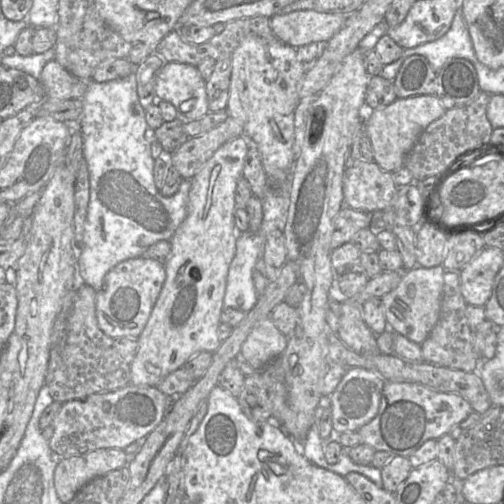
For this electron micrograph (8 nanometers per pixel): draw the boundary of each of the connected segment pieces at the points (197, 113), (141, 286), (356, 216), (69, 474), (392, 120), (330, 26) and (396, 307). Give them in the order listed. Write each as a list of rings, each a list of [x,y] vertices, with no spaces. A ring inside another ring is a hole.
[[[170,62],[160,70],[155,93],[158,101],[167,101],[177,110],[183,123],[197,120],[209,112],[206,81],[196,66]]]
[[[143,256],[118,263],[104,277],[103,287],[96,295],[96,317],[100,329],[112,339],[118,337],[138,338],[144,330],[154,304],[166,279],[164,265]]]
[[[344,206],[334,220],[330,249],[333,250],[351,242],[357,232],[363,228],[369,228],[372,224],[372,216],[373,214],[370,212]]]
[[[97,449],[63,458],[54,471],[54,487],[62,503],[71,501],[92,479],[126,466],[129,456],[123,449]]]
[[[416,95],[407,98],[396,98],[384,108],[365,109],[364,134],[371,141],[374,151],[374,162],[387,172],[394,172],[403,167],[405,158],[421,133],[433,121],[440,118],[446,109],[435,95]]]
[[[296,10],[274,15],[269,26],[279,41],[296,49],[311,43],[325,44],[343,27],[346,18],[341,12]]]
[[[442,265],[431,268],[416,266],[412,270],[403,273],[402,279],[397,287],[380,298],[388,329],[394,333],[403,335],[419,345],[426,340],[439,319],[444,286],[443,275],[445,271]]]

